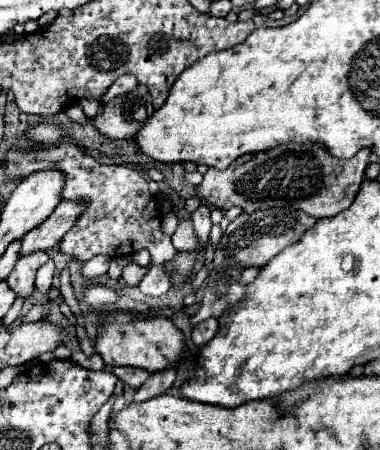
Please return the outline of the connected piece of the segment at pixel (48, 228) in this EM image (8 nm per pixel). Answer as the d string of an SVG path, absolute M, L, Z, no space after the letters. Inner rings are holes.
M61 201L43 225L39 225L35 231L29 231L23 237L19 257L29 255L29 251L49 251L49 249L53 249L63 239L63 235L75 225L77 215L81 215L79 203Z

